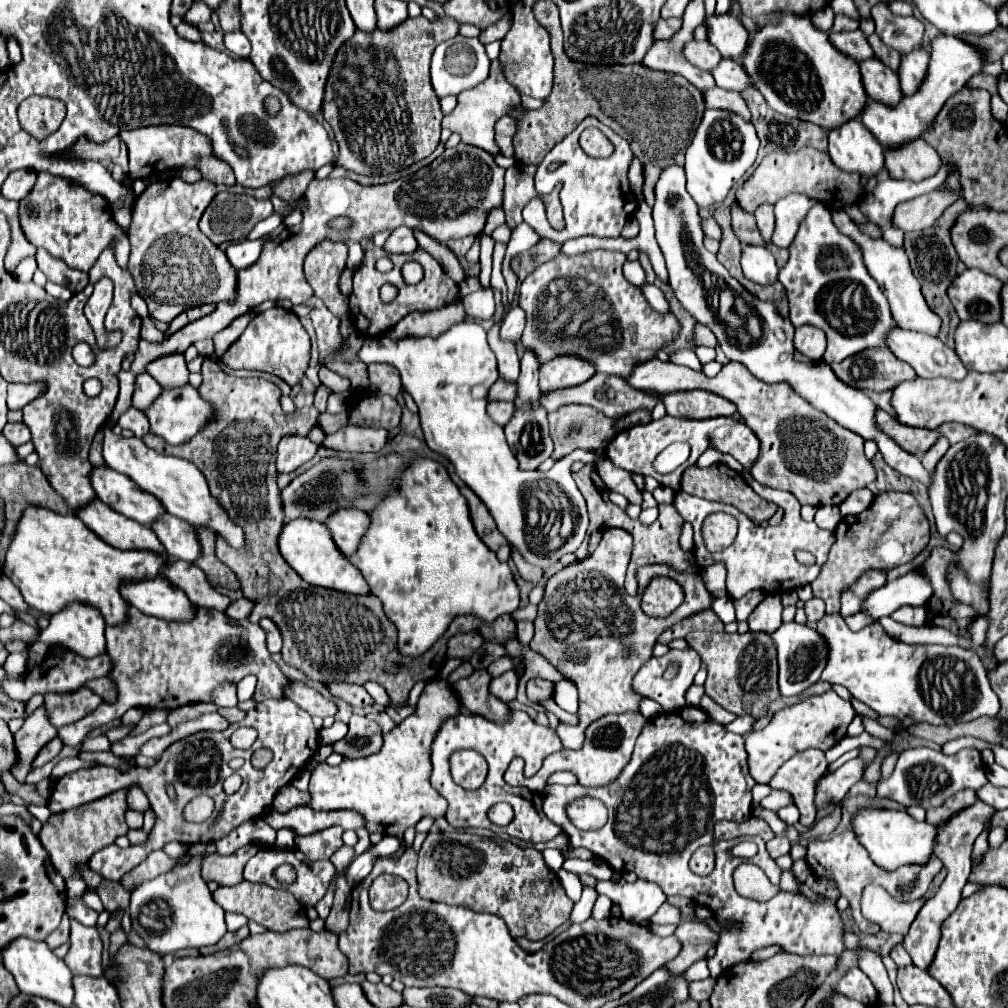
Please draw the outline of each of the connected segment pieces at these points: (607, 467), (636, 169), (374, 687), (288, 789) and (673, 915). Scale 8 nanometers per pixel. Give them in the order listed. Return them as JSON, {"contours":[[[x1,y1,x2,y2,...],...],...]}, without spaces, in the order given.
{"contours":[[[601,460,597,464,597,474,601,476,601,480,605,482,605,486,609,490,619,492,621,496,625,496,633,504,643,502,643,496,631,478,631,472,623,472,623,468,615,468,609,460]],[[633,158,631,166,629,166,629,172,627,172,627,178,629,178,629,186,631,186,631,190,633,190,635,196,639,196,641,184,643,184,643,172,641,170,643,170,641,162,637,158]],[[369,680,367,684,363,684,363,688,371,694,371,698,375,700,375,704,379,704,379,706,383,706,383,708,391,706,391,704,389,704,389,696,387,696,387,692,385,692,385,690,383,690,383,686,379,686,377,682]],[[287,784,275,794,273,808,279,810,279,812,287,812,287,810,291,810,295,806,305,806,307,804,307,796,309,796,309,792,299,792,295,786]],[[665,902,650,921,655,924,677,924,679,922,679,910]]]}

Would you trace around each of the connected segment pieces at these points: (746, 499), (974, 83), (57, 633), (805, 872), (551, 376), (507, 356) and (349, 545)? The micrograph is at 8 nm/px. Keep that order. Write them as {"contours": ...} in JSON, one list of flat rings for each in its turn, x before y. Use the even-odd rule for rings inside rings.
{"contours":[[[711,464,709,468,697,468,697,466,691,466,685,470,683,474,683,480,681,480,681,490,687,492,687,494,693,494,693,496,699,496,699,498,705,498,705,500,715,500,715,502,723,502,723,504,731,504,735,508,739,508,743,514,747,514,755,524,761,524,765,520,769,520,775,512,777,512,777,506,773,502,767,502,763,500,761,496,757,496,749,486,747,482,743,480,743,476,735,470,731,470,729,466,725,464]],[[979,72,979,74,975,74,975,76,969,80,967,86,971,86,971,88,983,88,983,90,987,90,989,94,995,94,995,90,997,90,997,78]],[[71,602,63,608,63,612,57,612,55,616,51,616,49,628,45,628,37,642,31,646,29,660,32,665,36,665,47,654,47,638,51,638,49,640,51,646,61,644,87,658,97,656,99,652,105,652,105,628,107,628,107,622,105,622,103,614,99,612,99,608,95,608,91,604,83,604,83,602]],[[795,860,791,868,794,876,798,881,804,883,808,876,812,873,809,865,805,860]],[[563,354,541,364,539,386,541,392,549,392,555,388,569,388,587,382,593,374,595,366,589,360,579,358,575,354]],[[499,320,499,322,495,322,495,324,491,326,491,330,487,332,487,342,489,342,491,350,493,350,495,356,497,356,501,378,515,382,517,376,519,376,519,356,517,356,515,344,513,344,511,340,503,340,503,338,501,338,501,334,499,334,501,325,502,320]],[[341,508,339,512,333,512,323,524,329,528,331,538,339,552,347,556,355,552,355,548,359,546,359,536,363,536,363,530,367,530,369,520,367,512,363,510]]]}

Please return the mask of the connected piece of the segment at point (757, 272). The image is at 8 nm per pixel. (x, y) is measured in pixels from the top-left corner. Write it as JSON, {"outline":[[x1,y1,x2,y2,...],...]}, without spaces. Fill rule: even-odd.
{"outline":[[755,244,743,246,741,268,743,274,757,284,773,284,779,272,773,254,765,246,755,246]]}

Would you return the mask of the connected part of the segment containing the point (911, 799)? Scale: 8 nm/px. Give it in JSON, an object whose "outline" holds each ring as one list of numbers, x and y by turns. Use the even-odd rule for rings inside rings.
{"outline":[[919,746,919,748,911,748,911,750,905,750,899,754,893,774,877,784,877,798,891,798,903,806,917,804,917,806,923,806,925,810,929,810,929,808,943,804,949,796,953,796,955,792,959,792,963,788,977,790,983,784,987,784,987,778,985,778,985,768,983,768,979,750,969,748,969,750,961,750,953,756,947,756,933,748]]}

